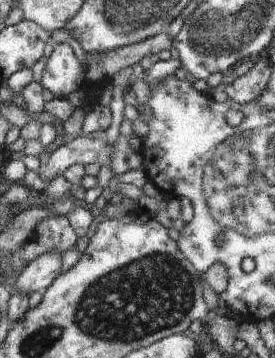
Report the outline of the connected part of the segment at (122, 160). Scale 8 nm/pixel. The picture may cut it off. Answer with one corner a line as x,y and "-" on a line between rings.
120,134
117,145
113,146
104,135
97,138
77,137
69,141
67,145
61,145
53,151
48,164
41,165
36,173
42,180
46,181
53,180
56,174
65,172
67,168
73,165
99,164
99,166
109,166
114,175
121,175
124,172
129,172
129,170
135,170
135,168
142,166
142,157
131,148
129,139
128,136

